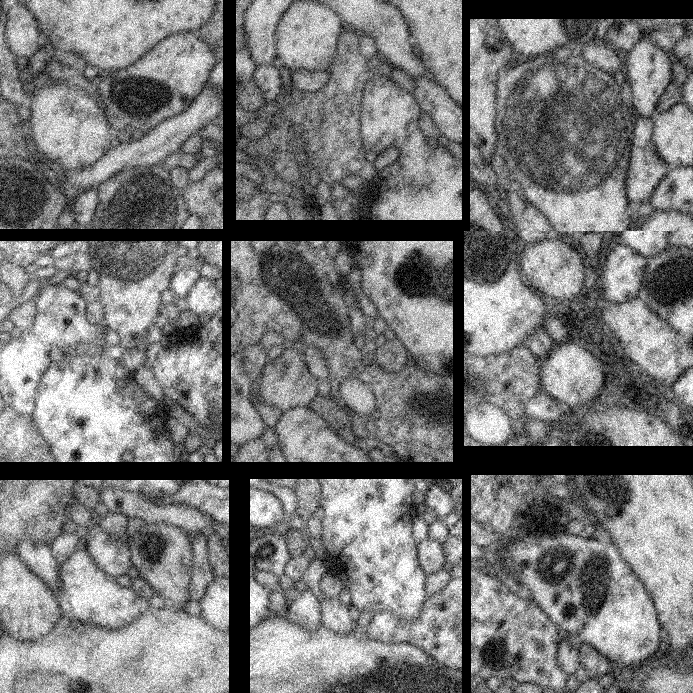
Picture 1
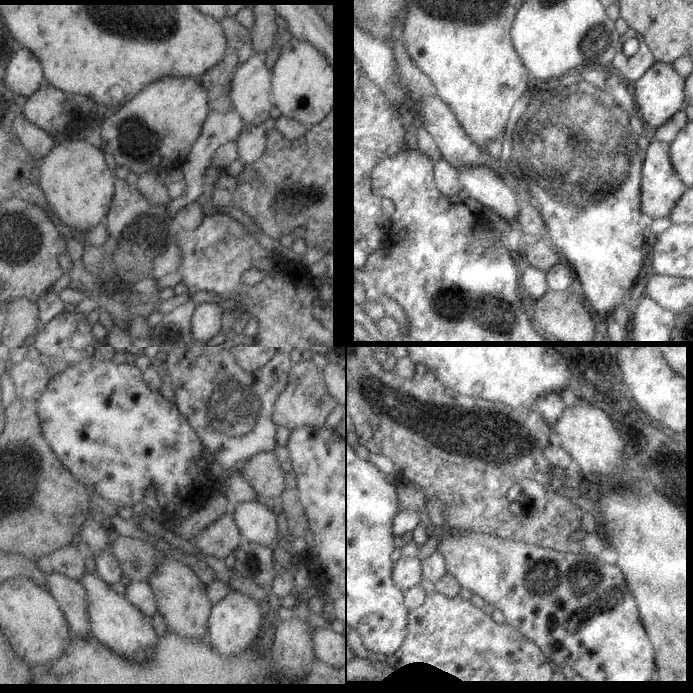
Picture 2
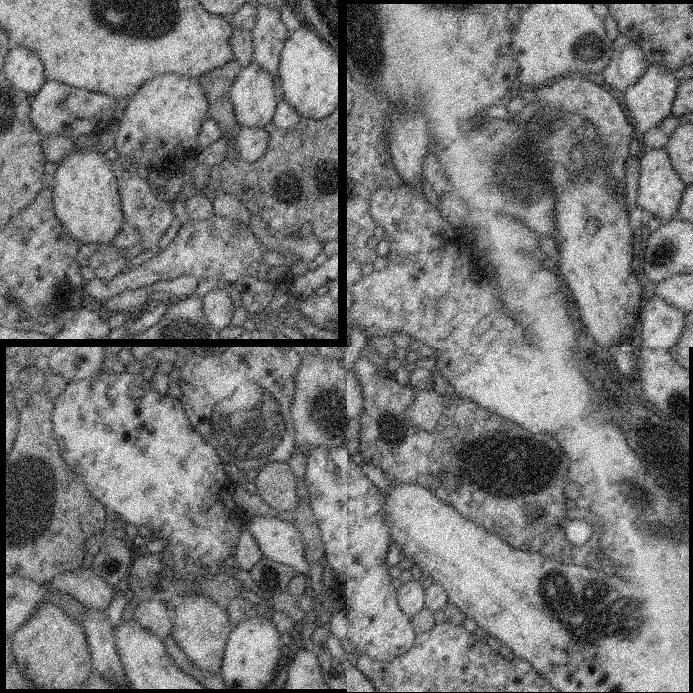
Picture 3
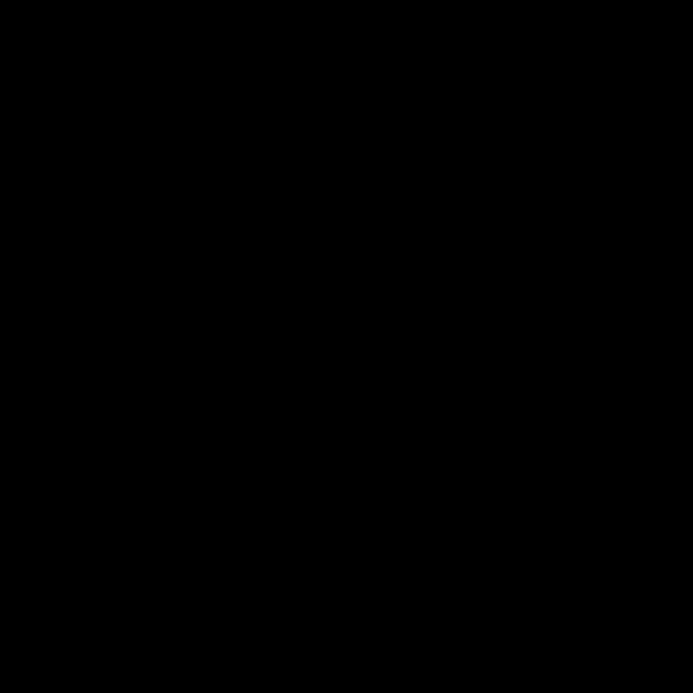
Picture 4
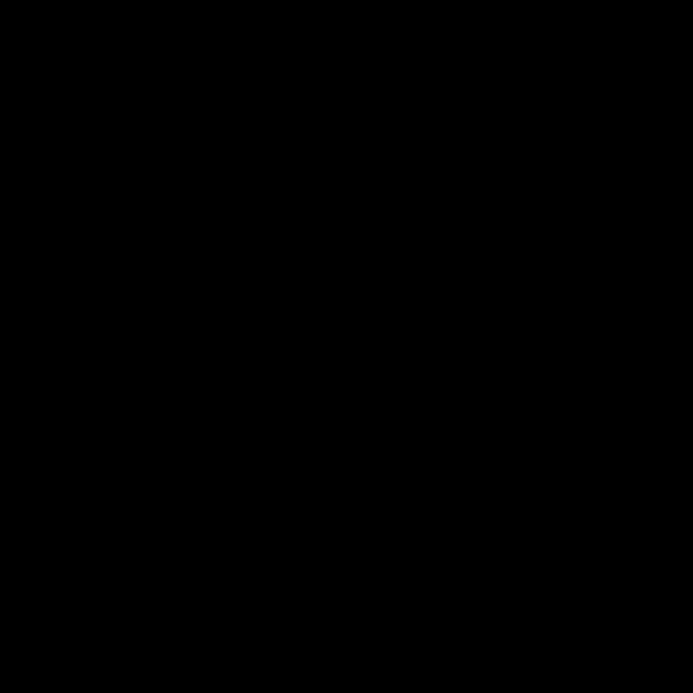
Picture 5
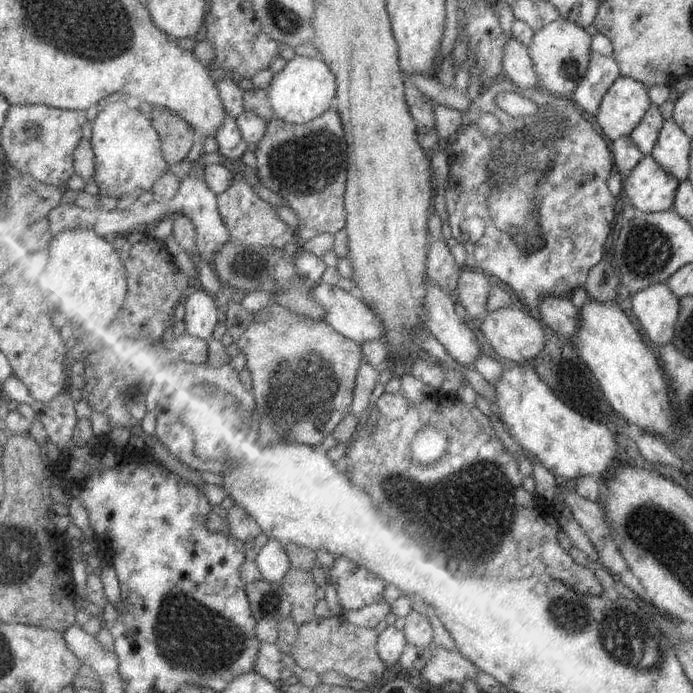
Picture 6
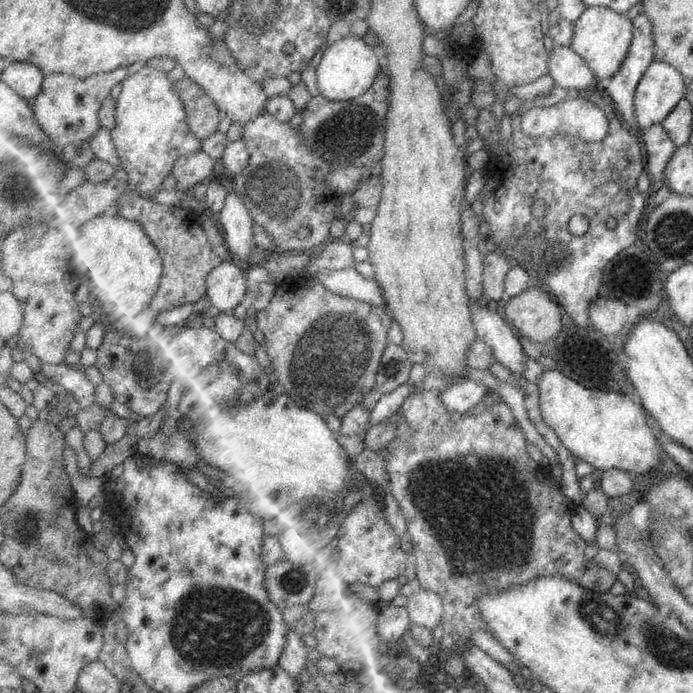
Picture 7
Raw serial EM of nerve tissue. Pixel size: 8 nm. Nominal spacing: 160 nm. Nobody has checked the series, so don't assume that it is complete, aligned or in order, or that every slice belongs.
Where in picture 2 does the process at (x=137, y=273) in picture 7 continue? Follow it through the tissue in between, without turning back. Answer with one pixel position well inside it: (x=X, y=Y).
(x=80, y=188)

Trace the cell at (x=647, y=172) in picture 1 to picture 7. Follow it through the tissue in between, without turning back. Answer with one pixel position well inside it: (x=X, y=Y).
(x=688, y=173)

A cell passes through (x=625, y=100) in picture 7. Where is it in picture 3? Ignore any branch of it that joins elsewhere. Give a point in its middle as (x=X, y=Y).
(x=628, y=63)

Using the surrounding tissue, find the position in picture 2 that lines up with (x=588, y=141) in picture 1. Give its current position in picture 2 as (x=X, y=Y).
(x=598, y=160)

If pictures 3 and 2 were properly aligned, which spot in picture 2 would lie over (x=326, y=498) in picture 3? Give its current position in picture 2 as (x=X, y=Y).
(x=316, y=486)

